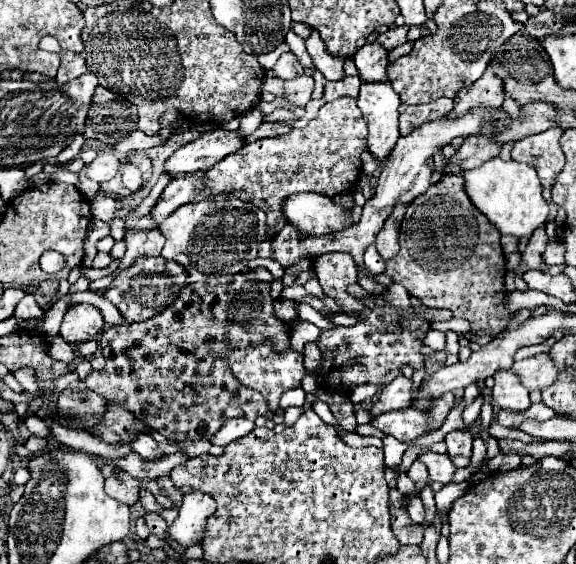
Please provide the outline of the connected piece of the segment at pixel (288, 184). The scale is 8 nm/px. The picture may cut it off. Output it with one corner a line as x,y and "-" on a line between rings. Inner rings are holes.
354,98
326,102
318,118
306,128
294,128
290,134
246,144
246,148
208,168
204,174
204,190
194,202
218,194
236,194
240,200
262,208
270,228
276,228
282,218
282,200
286,200
286,196
294,192
320,192
334,198
336,194
356,188
356,180
362,172
360,154
366,144
366,134
368,128

